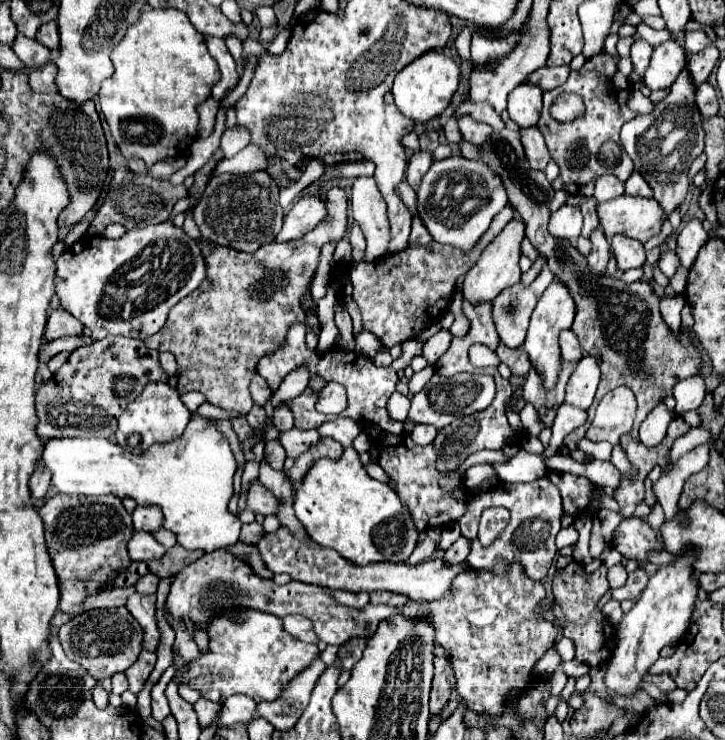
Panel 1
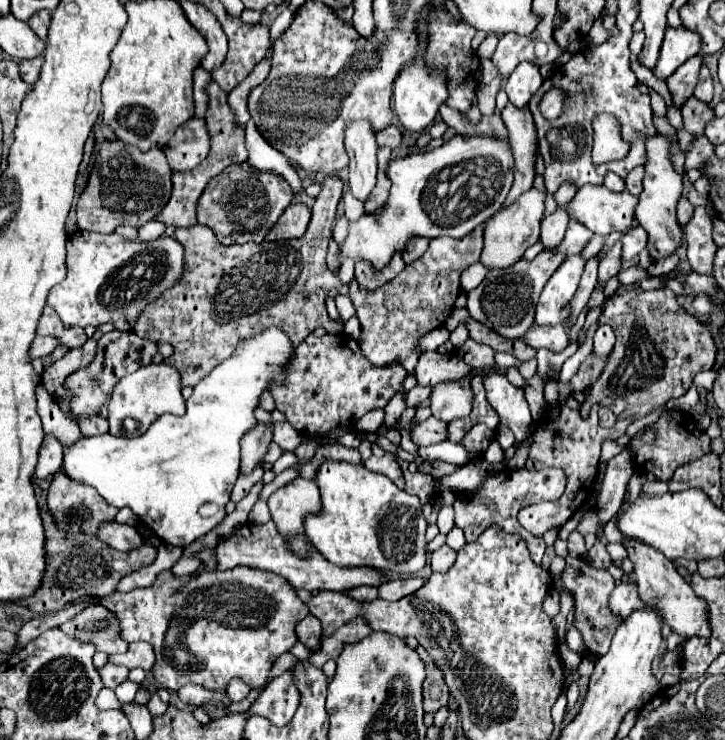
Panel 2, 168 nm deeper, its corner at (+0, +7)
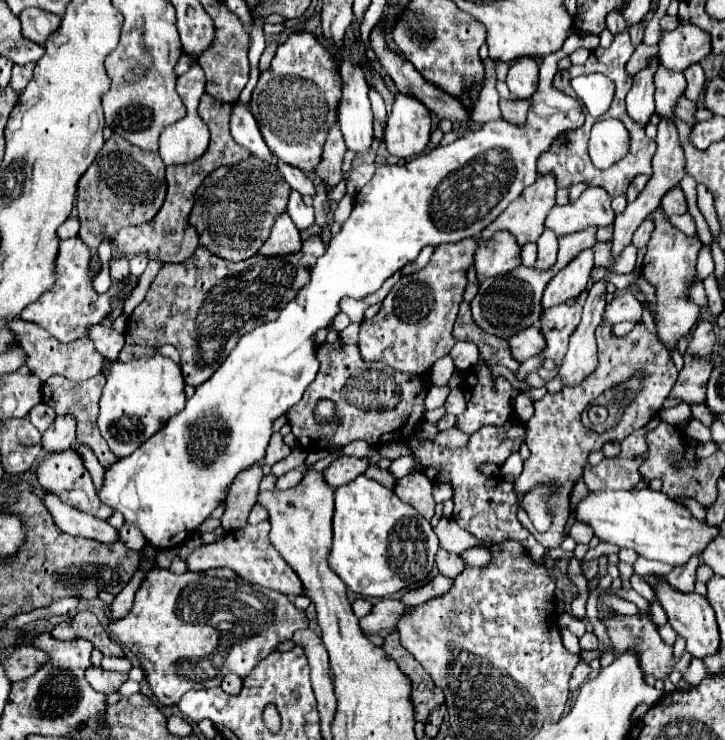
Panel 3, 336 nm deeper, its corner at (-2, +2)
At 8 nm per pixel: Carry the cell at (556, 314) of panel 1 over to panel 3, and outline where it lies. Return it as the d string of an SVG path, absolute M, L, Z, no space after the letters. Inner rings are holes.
M593 249L581 251L579 257L569 261L559 273L551 277L551 283L547 283L547 291L543 293L543 307L561 305L571 297L577 297L587 287L591 269Z

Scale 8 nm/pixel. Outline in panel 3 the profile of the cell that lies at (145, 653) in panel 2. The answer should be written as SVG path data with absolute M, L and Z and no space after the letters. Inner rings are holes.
M103 657L101 667L105 671L119 671L119 673L129 673L131 661L127 657Z

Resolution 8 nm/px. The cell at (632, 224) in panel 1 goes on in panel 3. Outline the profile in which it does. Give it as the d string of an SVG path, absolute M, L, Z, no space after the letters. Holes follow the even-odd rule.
M587 187L579 199L563 207L555 205L545 219L545 227L555 231L555 235L569 235L587 227L607 227L613 219L615 213L611 211L611 197L607 191L601 187Z

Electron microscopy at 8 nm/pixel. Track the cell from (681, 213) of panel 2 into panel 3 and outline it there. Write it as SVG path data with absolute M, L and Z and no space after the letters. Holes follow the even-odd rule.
M673 187L671 191L667 191L667 195L661 199L661 209L669 217L687 213L687 203L685 203L685 195L683 195L681 187Z

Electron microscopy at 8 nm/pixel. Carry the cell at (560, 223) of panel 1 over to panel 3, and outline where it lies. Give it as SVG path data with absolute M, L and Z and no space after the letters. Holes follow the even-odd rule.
M545 229L545 233L539 237L537 245L539 245L539 253L537 253L537 261L533 267L541 269L541 271L551 269L557 261L557 235L553 231Z

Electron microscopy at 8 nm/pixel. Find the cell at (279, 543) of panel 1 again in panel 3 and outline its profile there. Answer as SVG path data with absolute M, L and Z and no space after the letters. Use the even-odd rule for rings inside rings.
M263 521L263 523L257 523L257 525L245 525L237 531L229 531L219 541L211 543L211 545L201 545L199 549L195 549L187 557L185 563L187 563L187 571L193 571L193 573L209 571L209 569L217 569L217 567L227 567L249 583L257 583L257 585L275 589L275 591L285 593L289 597L295 597L295 595L303 593L299 577L281 559L279 551L269 541L269 521Z

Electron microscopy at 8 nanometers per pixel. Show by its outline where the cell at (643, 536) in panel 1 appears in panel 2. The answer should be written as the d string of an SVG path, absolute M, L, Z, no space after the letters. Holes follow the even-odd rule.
M623 538L623 546L627 548L629 560L633 562L633 578L639 588L639 598L641 602L653 602L653 606L661 608L661 614L665 622L677 632L681 638L691 638L691 636L705 636L709 634L707 626L707 614L705 614L705 602L701 598L693 596L693 590L689 582L675 570L673 562L665 558L657 548L639 542L635 538Z

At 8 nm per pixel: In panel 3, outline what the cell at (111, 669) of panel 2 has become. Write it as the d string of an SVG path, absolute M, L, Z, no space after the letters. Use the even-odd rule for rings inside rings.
M89 667L85 677L87 677L89 685L95 691L103 693L103 695L115 693L127 681L127 675L125 673L111 673L111 671L103 671L101 667Z

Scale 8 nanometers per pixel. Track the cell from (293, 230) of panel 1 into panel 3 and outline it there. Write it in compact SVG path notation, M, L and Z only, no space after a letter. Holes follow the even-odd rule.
M289 213L279 215L275 227L271 229L271 237L259 249L261 255L275 257L275 255L293 255L301 249L301 235L299 229L293 225Z

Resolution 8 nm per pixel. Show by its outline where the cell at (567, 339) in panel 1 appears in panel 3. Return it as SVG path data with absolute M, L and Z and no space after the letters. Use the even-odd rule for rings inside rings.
M527 327L517 335L511 335L507 343L511 349L511 357L521 363L523 359L537 355L543 349L543 335L539 335L539 327Z

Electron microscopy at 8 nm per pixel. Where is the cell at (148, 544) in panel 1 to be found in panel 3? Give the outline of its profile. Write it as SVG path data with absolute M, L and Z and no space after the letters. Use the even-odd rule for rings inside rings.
M45 493L45 497L41 501L47 507L49 515L53 517L55 525L69 535L87 537L87 539L95 539L101 543L113 543L119 539L117 531L107 521L101 521L89 513L83 513L75 507L69 507L53 493Z

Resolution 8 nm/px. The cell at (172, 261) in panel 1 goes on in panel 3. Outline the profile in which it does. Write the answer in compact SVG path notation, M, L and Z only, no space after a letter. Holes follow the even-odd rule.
M79 237L61 241L57 259L55 259L55 285L49 291L45 291L35 303L27 305L21 311L19 319L33 321L35 325L43 327L47 333L51 333L53 337L57 337L63 343L85 337L89 325L101 323L105 319L105 315L111 313L111 297L115 293L123 291L129 297L127 281L119 283L119 285L111 285L111 289L105 295L97 295L93 291L93 277L89 273L87 261L89 261L89 247Z

